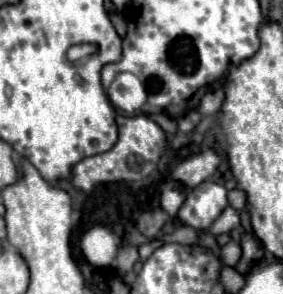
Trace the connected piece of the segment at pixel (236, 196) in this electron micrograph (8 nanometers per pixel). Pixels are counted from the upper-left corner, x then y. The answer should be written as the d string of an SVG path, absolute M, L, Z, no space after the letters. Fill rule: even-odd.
M230 190L228 192L228 202L236 212L242 212L248 208L248 196L242 190Z

